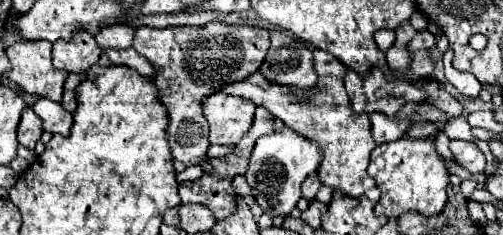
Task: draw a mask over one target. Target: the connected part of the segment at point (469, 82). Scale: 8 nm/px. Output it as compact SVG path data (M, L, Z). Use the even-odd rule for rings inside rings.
M448 46L448 50L444 52L444 72L446 72L446 80L458 90L462 92L464 96L470 96L470 98L478 98L480 90L482 90L482 84L476 80L476 76L468 74L468 72L460 72L452 66L452 48Z

